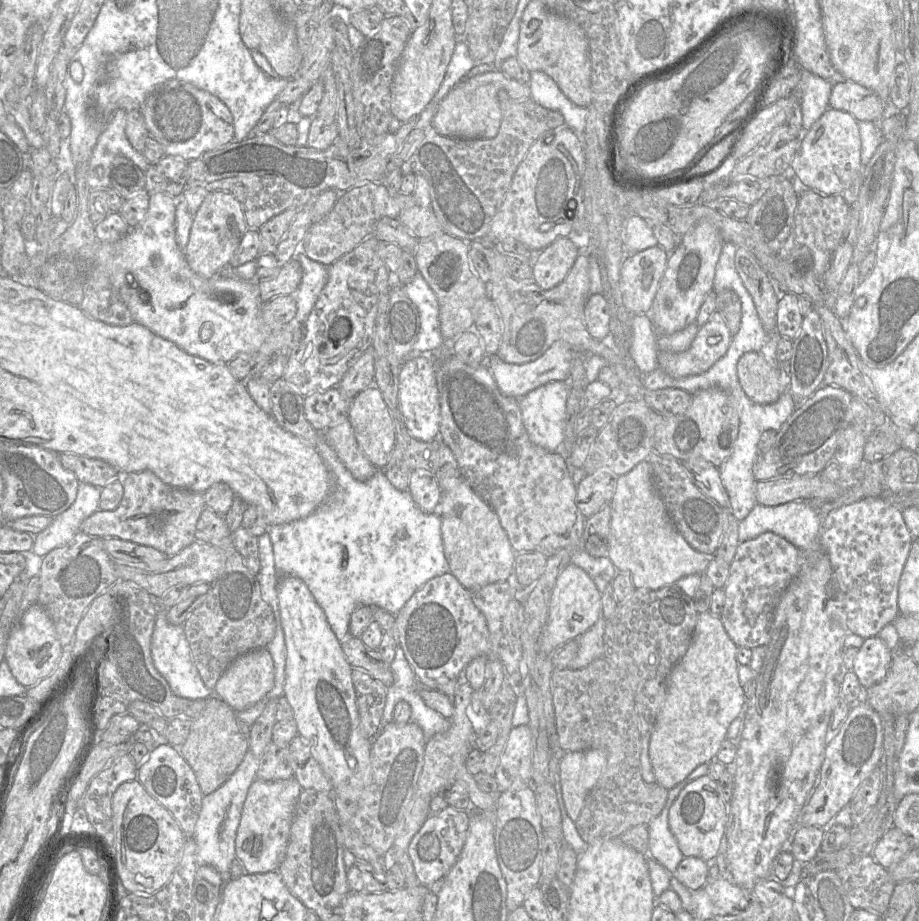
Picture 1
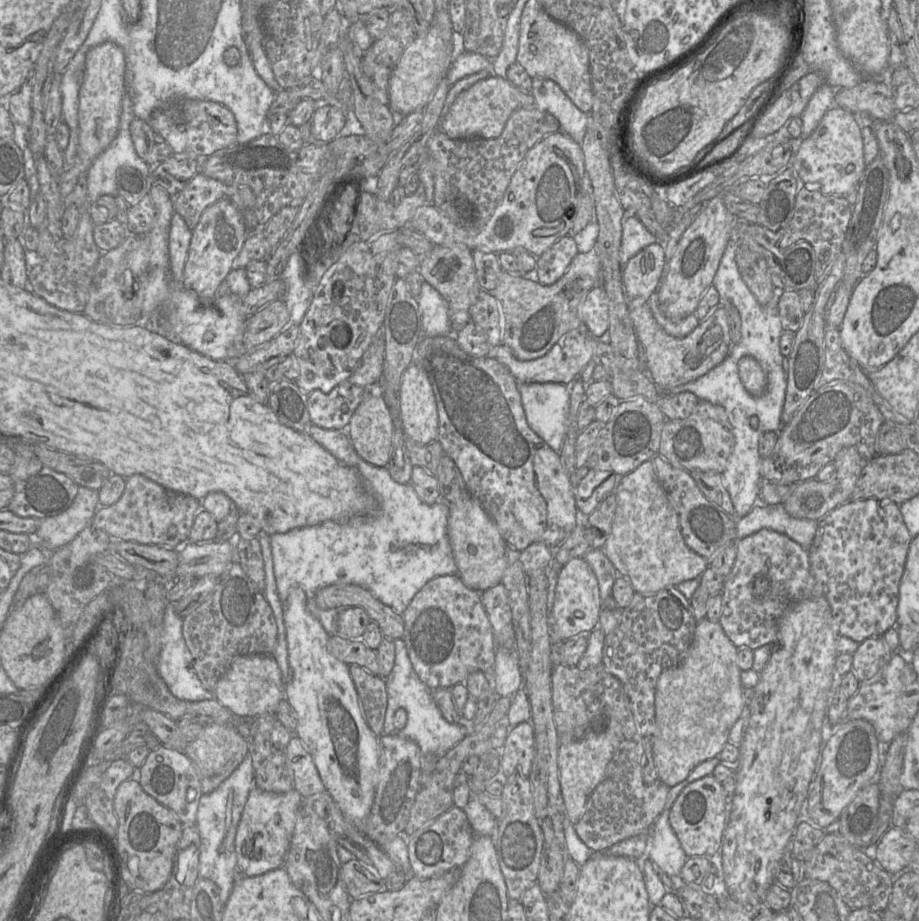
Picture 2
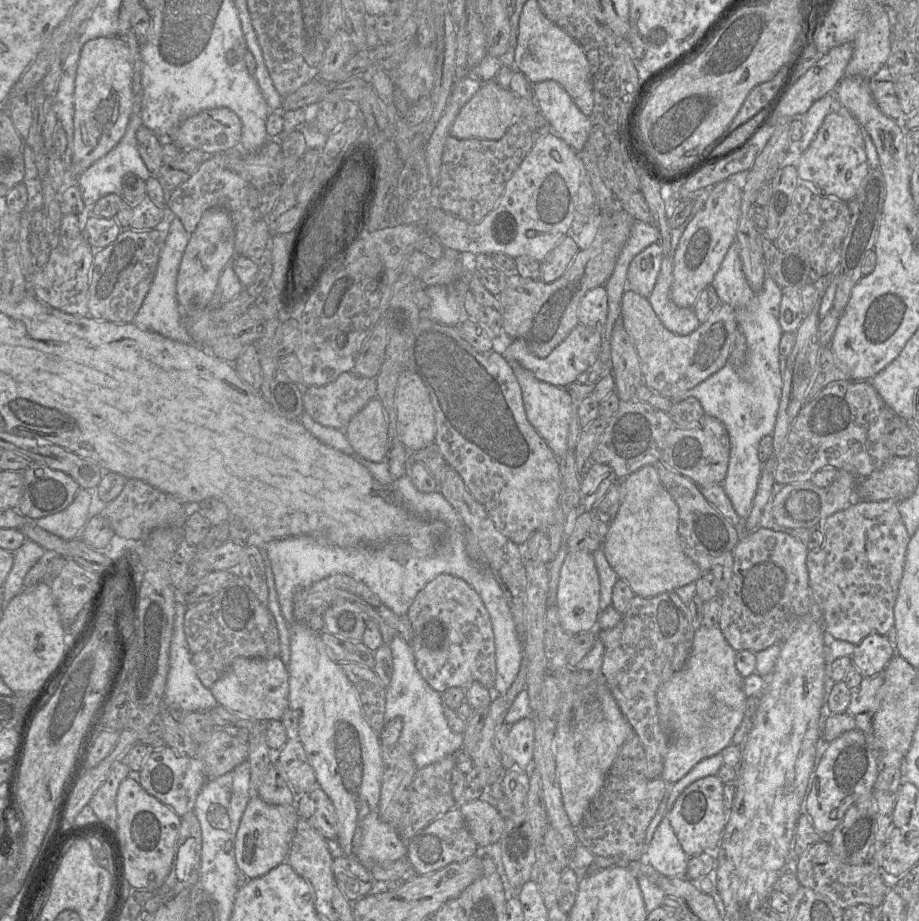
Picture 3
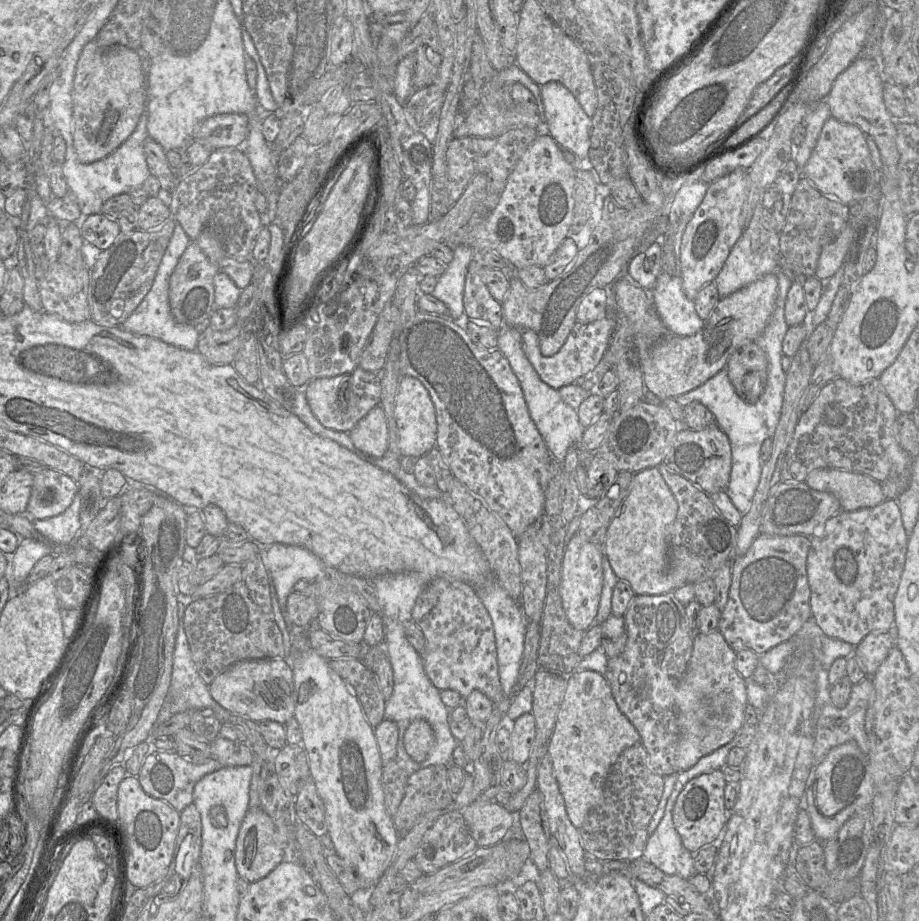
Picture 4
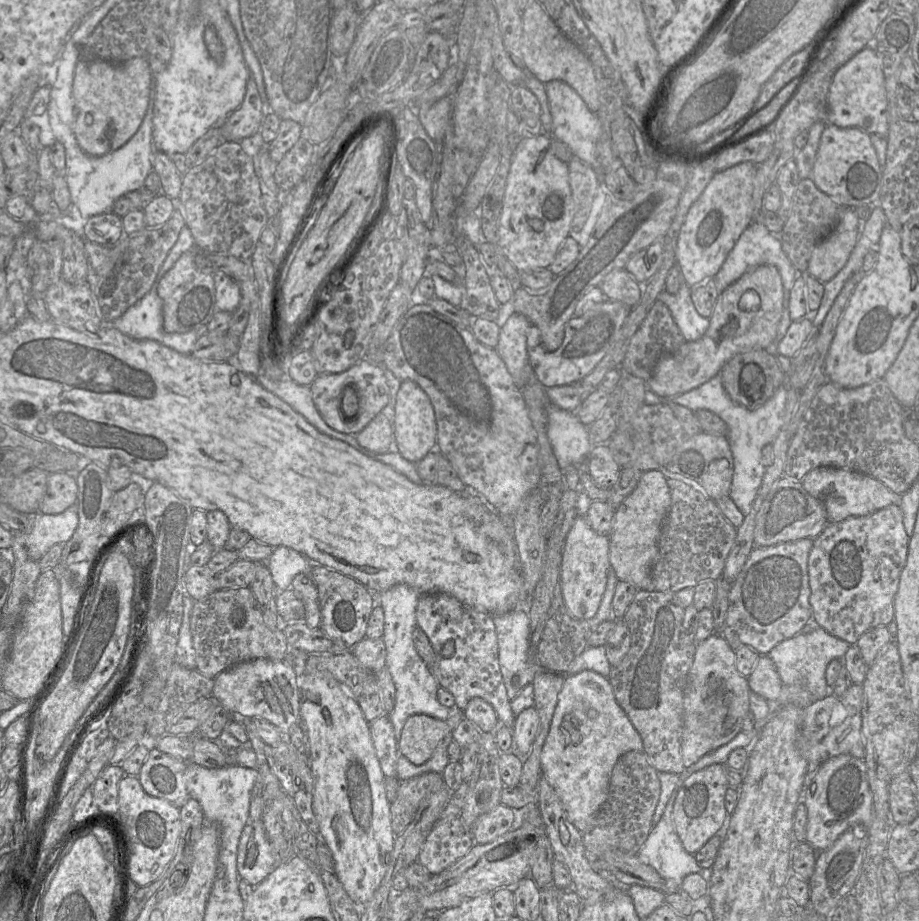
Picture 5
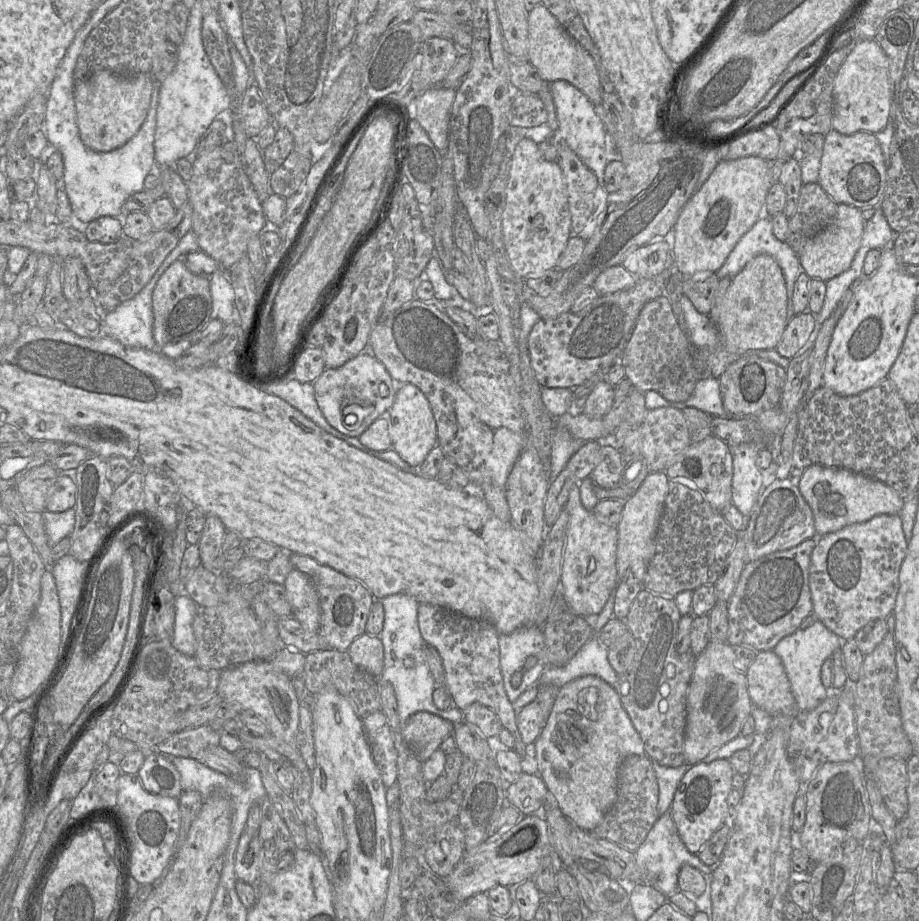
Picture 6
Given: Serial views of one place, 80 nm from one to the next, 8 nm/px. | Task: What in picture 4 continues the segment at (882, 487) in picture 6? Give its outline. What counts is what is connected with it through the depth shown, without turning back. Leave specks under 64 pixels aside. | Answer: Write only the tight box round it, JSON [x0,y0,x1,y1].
[805,469,886,511]

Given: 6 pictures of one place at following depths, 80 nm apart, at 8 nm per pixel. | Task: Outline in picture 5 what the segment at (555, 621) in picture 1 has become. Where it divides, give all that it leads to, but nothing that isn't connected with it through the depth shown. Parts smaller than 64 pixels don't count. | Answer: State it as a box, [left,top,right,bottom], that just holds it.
[560,516,609,620]

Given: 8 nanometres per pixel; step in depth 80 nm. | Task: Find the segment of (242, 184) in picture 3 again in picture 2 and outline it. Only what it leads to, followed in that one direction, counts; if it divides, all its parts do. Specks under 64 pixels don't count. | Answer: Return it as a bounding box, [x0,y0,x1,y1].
[172,173,246,231]

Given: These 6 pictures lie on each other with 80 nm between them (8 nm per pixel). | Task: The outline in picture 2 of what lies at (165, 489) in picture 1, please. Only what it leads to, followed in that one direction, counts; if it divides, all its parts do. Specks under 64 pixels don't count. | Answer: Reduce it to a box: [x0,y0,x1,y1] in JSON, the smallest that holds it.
[91,474,201,549]

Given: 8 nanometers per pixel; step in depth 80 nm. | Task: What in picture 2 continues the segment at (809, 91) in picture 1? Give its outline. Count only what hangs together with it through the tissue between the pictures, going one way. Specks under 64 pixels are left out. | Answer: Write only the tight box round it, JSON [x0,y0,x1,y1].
[800,83,837,140]

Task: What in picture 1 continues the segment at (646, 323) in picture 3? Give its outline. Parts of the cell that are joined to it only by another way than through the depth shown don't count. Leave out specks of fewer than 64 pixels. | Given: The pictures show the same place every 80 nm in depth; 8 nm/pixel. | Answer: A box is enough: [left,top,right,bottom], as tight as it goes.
[657,311,732,378]

